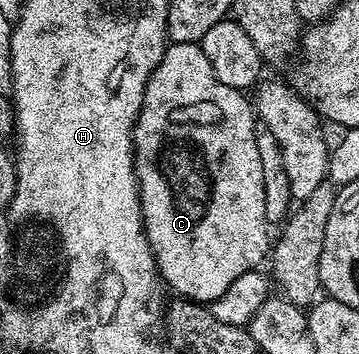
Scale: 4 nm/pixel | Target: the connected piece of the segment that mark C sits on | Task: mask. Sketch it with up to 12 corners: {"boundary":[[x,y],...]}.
{"boundary":[[170,43],[134,123],[142,224],[209,305],[272,251],[256,112]]}

